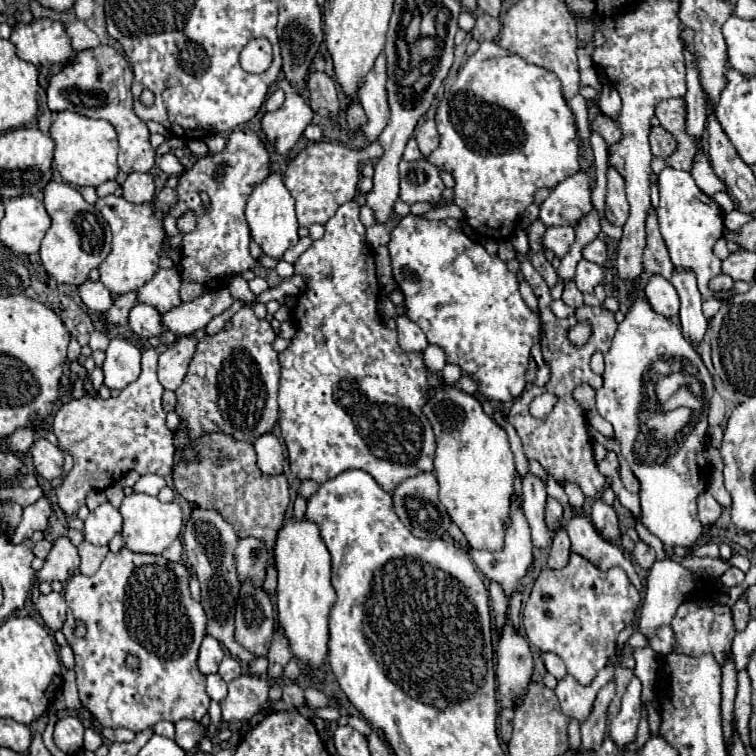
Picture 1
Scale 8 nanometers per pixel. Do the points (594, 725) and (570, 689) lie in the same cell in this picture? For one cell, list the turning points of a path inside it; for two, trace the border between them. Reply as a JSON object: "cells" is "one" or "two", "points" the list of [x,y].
{"cells":"two","points":[[581,724],[590,716],[598,691],[600,691],[600,689],[604,685],[606,685],[606,683],[608,683],[608,681],[611,681],[613,679]]}

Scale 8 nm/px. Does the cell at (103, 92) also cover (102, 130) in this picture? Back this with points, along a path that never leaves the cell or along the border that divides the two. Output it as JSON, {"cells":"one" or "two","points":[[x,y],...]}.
{"cells":"two","points":[[54,115],[59,112],[69,111],[78,113],[78,115],[84,115],[84,117],[109,121],[114,126],[119,141],[117,162],[120,175]]}

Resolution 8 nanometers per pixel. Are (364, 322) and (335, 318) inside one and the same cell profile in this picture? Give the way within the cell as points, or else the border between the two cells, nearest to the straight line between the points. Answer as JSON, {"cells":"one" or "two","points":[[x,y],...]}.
{"cells":"one","points":[[338,323]]}

